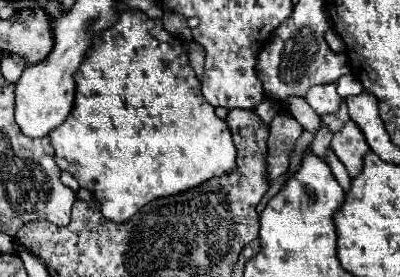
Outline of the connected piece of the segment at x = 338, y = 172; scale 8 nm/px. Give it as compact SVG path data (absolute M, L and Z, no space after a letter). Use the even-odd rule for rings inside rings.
M329 148L327 150L327 156L325 156L325 162L329 164L329 168L331 168L331 172L333 172L333 176L335 176L335 180L339 182L339 186L347 192L349 190L349 182L351 182L351 178L349 178L349 174L347 174L347 170L345 170L345 166L335 158L335 154L333 154L333 150Z

